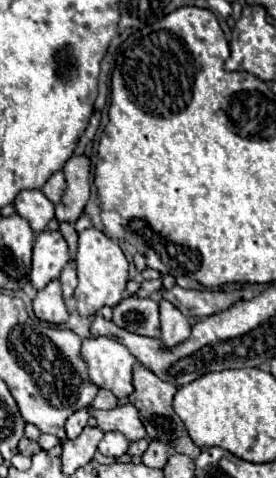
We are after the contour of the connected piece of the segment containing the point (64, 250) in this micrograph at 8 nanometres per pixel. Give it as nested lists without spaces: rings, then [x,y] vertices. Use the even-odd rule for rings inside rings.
[[[44,230],[38,234],[32,250],[32,272],[30,282],[36,290],[42,290],[50,280],[58,278],[64,264],[70,260],[68,244],[62,234]]]

